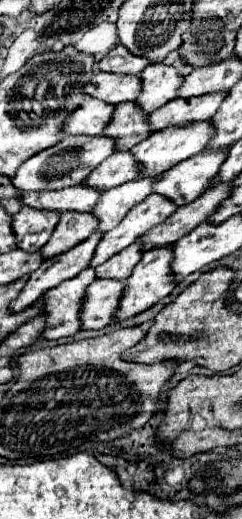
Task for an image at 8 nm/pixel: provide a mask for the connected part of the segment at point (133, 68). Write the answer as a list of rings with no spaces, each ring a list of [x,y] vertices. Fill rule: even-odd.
[[[117,45],[115,49],[111,49],[111,51],[97,63],[97,69],[99,69],[99,71],[107,71],[107,73],[139,75],[147,65],[149,65],[149,63],[147,63],[145,57],[135,57],[135,55],[129,53],[123,45]]]

